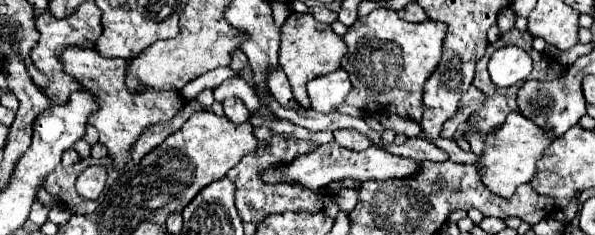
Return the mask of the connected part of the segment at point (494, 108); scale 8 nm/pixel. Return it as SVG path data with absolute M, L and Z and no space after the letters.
M489 45L489 51L485 53L485 57L477 61L473 85L477 85L487 95L487 101L481 107L481 111L475 113L467 121L469 127L463 135L467 141L469 141L471 133L479 133L479 135L493 133L493 129L499 129L505 123L505 117L513 109L517 109L517 89L519 89L519 85L517 87L497 87L495 83L491 83L489 71L487 71L489 57L491 57L491 45Z

